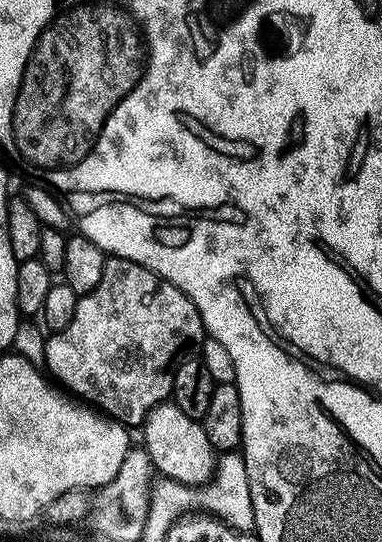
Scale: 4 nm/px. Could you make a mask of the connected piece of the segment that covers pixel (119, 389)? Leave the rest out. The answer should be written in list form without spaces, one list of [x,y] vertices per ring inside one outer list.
[[[108,256],[101,280],[93,291],[80,296],[69,327],[54,330],[50,336],[43,345],[46,372],[68,394],[94,407],[110,420],[128,427],[139,427],[153,407],[164,404],[171,397],[175,368],[202,343],[205,330],[201,315],[189,295],[141,263]]]

